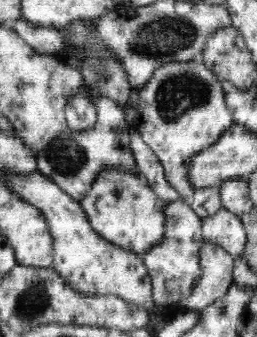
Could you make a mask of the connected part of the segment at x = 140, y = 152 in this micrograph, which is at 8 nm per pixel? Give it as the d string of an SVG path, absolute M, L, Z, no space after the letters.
M133 131L129 136L131 150L136 159L136 169L140 175L147 178L147 183L151 186L155 193L165 201L173 202L181 200L181 194L171 188L171 184L165 178L163 166L159 162L158 157L153 151L143 142L143 138Z

